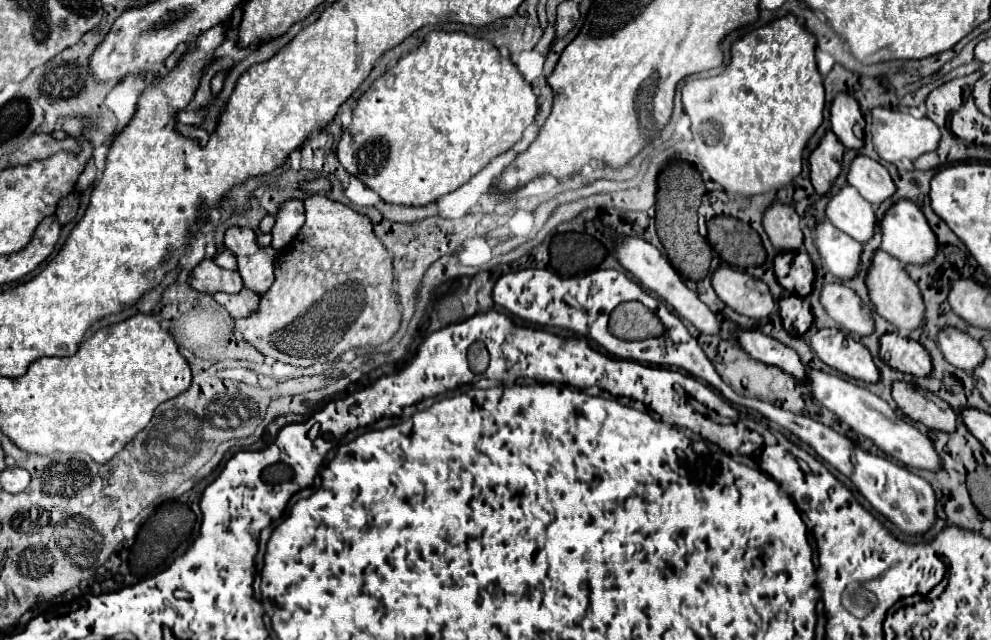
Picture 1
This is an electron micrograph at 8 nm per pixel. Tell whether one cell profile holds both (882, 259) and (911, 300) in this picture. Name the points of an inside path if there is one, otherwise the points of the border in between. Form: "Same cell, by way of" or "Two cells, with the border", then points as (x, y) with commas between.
Same cell, by way of (907, 301)

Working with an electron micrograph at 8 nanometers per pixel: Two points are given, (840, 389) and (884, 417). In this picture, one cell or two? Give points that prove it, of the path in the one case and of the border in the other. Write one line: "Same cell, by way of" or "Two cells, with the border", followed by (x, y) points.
Same cell, by way of (873, 415)

